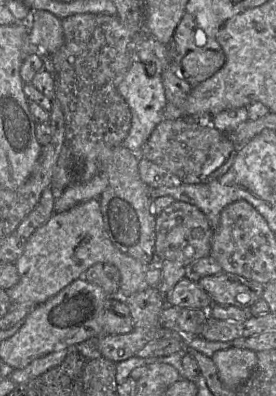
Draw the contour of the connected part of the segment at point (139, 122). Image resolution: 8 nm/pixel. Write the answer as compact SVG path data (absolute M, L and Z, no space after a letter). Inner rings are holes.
M133 60L128 71L119 79L117 89L127 102L132 114L131 128L122 146L134 153L139 153L153 130L164 119L167 100L162 77L150 76L144 63Z

